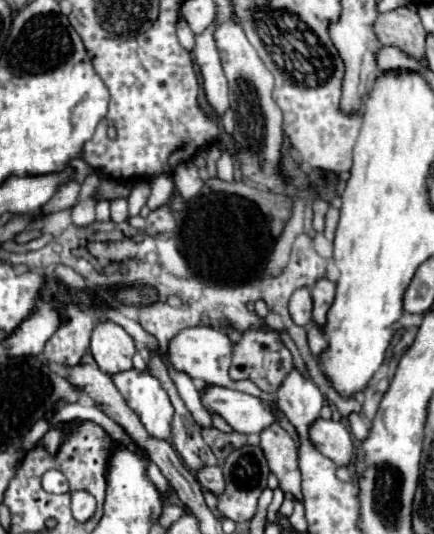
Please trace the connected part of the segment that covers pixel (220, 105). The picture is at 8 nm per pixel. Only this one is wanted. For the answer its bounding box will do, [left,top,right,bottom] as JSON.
[193,21,229,115]

